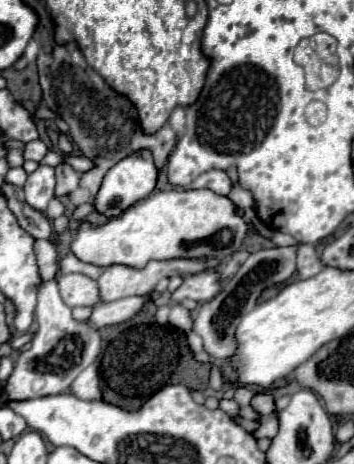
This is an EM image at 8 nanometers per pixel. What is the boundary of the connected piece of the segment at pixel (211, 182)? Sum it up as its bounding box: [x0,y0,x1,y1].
[189,170,231,196]

